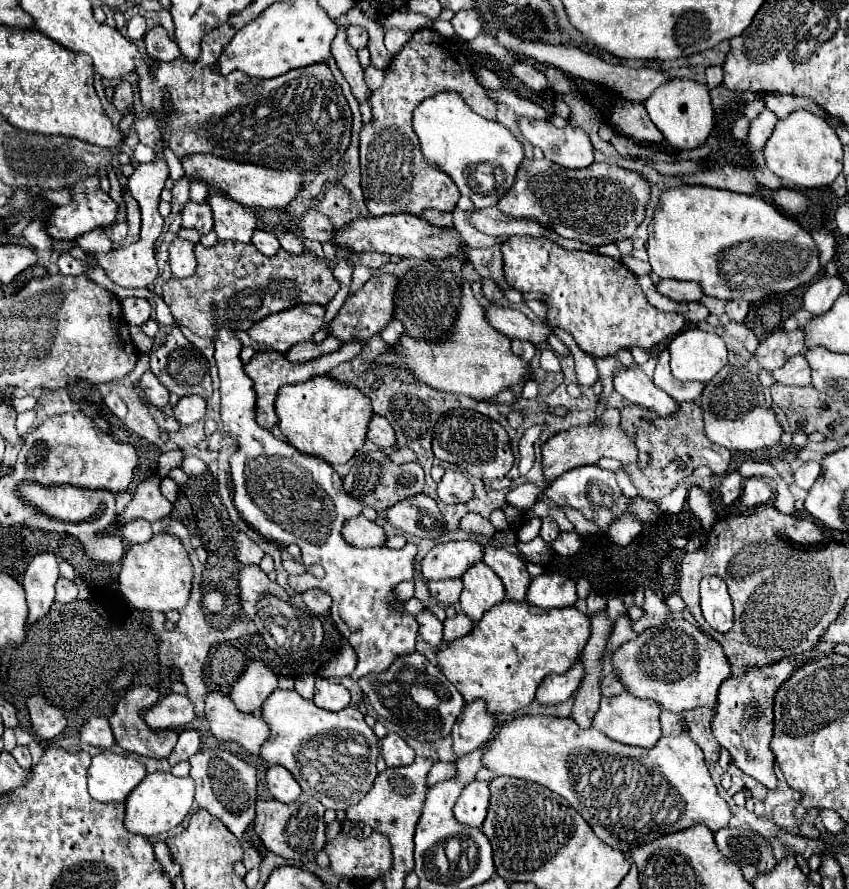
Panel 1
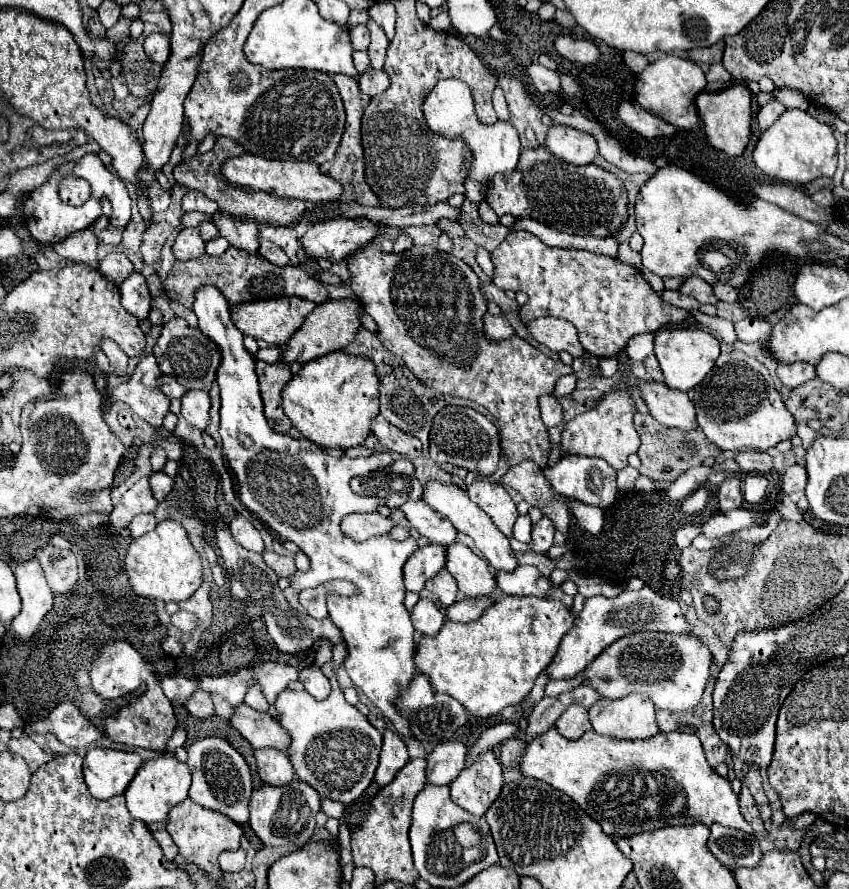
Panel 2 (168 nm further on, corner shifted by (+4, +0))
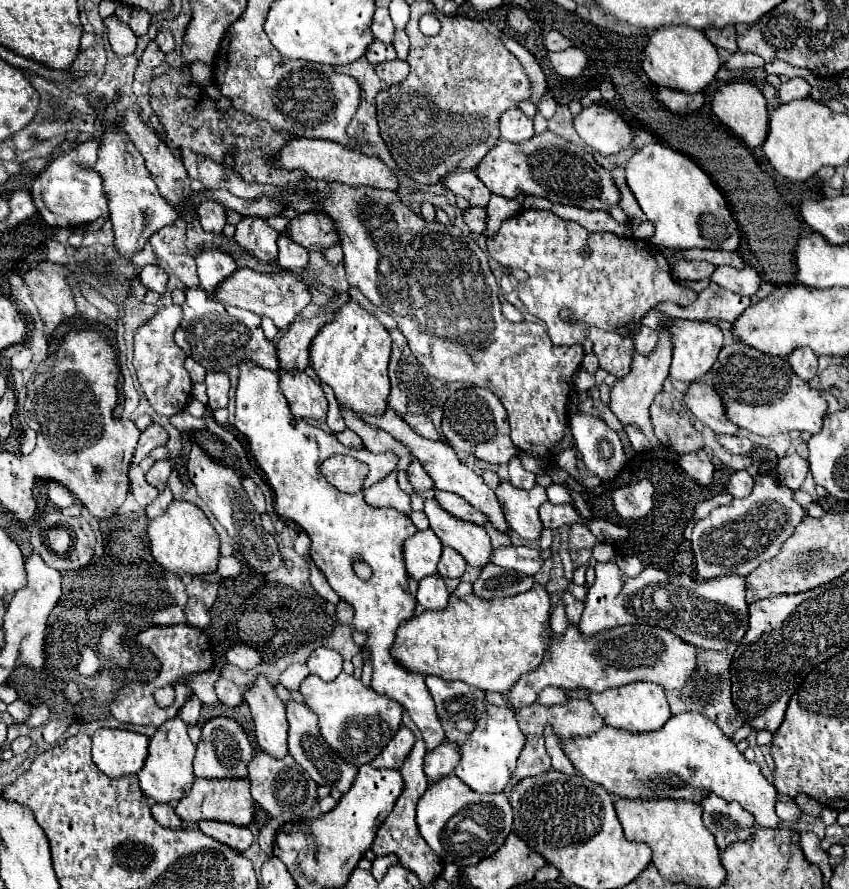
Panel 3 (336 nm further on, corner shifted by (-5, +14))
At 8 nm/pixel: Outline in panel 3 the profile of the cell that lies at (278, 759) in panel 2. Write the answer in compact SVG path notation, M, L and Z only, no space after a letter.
M259 674L243 696L251 708L257 744L261 746L261 750L273 754L275 758L285 756L289 722L285 716L285 704L275 692L275 684Z

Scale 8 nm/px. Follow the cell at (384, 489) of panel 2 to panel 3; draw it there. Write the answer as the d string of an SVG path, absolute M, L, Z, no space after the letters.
M417 460L409 464L409 468L407 468L407 476L409 476L409 482L413 484L415 492L423 492L423 490L433 488L433 480L429 478L429 474L421 468L421 464L419 464Z

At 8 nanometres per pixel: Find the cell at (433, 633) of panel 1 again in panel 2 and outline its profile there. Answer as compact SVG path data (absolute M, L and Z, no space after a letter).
M420 598L414 610L410 612L410 616L412 616L414 628L424 636L436 636L444 624L444 614L430 598Z

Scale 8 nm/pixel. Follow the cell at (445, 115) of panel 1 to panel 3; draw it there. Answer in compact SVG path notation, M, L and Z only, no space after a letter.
M511 108L501 116L501 138L509 142L523 142L533 136L533 120L527 118L519 108Z

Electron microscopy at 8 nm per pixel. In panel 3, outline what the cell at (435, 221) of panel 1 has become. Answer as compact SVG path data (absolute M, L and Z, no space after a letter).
M469 208L469 210L465 210L465 222L467 222L467 226L471 228L471 232L475 232L475 234L485 234L485 230L487 230L487 210L485 208Z

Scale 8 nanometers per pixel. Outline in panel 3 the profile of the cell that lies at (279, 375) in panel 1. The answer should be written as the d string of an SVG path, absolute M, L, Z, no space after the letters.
M281 372L279 384L289 402L291 414L297 418L313 418L323 422L327 416L327 398L317 380L305 372Z

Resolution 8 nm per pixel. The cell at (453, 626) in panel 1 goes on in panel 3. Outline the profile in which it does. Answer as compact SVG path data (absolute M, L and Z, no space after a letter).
M485 564L473 584L473 594L479 598L505 598L527 592L535 584L533 576L505 570L495 564Z

